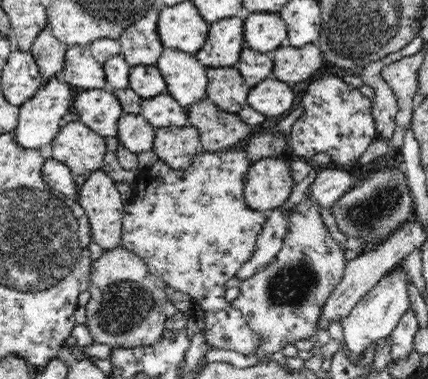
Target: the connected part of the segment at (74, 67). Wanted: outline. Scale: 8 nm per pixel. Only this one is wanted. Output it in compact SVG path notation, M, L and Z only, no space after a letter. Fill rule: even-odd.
M68 46L63 72L59 79L74 89L107 89L103 64L93 57L88 46Z

